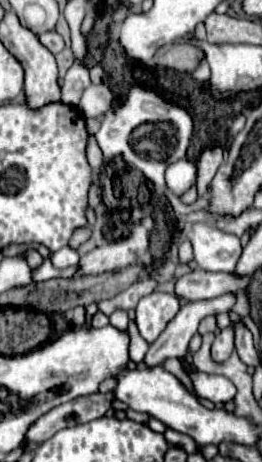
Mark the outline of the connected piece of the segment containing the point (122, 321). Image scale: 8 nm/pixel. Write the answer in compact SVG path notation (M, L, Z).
M117 310L115 314L111 314L111 316L109 316L109 320L111 320L111 324L113 324L117 330L121 330L121 332L125 332L125 330L127 330L127 326L129 326L127 312L123 312L123 310Z

